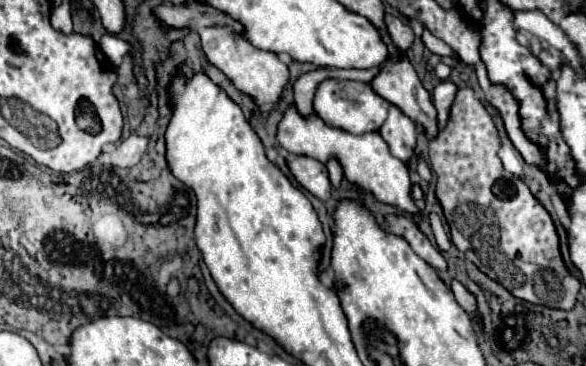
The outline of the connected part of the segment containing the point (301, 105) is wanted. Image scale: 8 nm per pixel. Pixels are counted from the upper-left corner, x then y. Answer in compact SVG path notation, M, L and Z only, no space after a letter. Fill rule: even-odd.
M317 69L309 71L303 77L295 81L295 107L301 117L313 117L313 97L321 81L325 79L355 79L355 81L365 81L365 71L363 69Z

